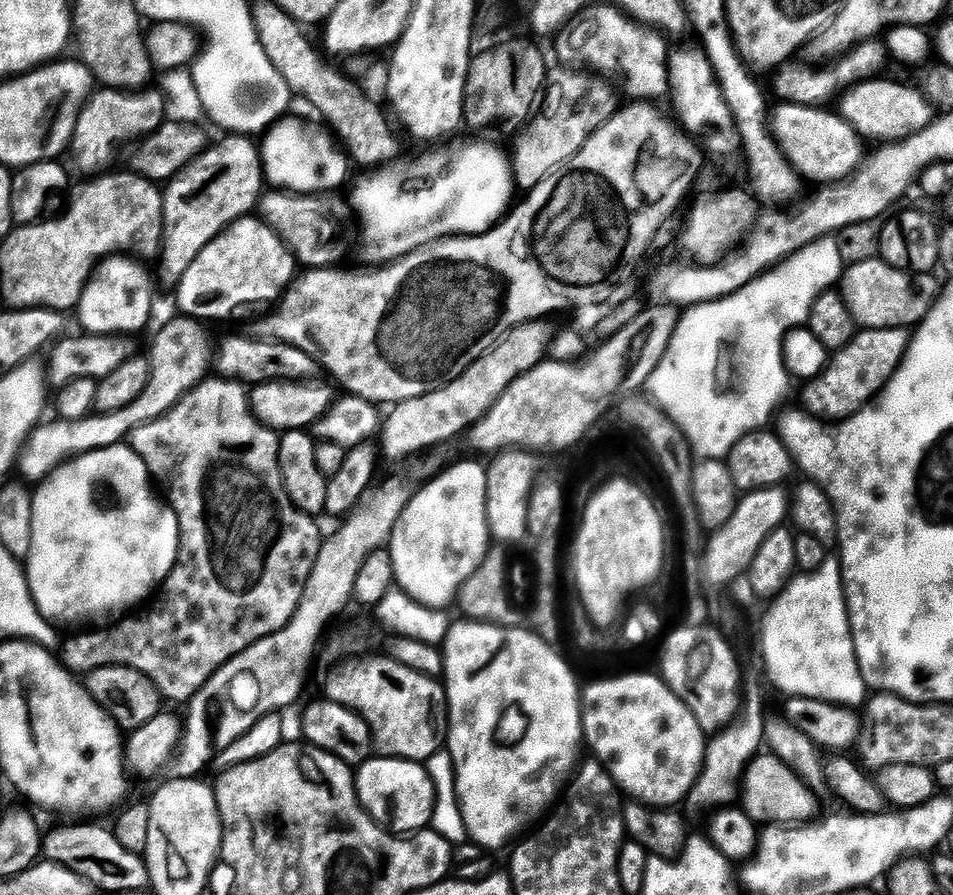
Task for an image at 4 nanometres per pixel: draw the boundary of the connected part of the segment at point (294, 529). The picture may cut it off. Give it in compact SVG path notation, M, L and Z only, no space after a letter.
M205 378L201 380L165 416L159 416L157 420L146 422L132 431L130 446L136 451L138 458L142 458L149 477L159 487L160 484L164 487L165 494L163 493L163 495L166 497L166 503L168 507L174 510L174 514L178 518L180 549L176 555L176 565L172 568L172 573L164 579L162 591L151 601L151 604L153 604L149 612L137 611L135 614L128 614L117 619L111 626L100 626L95 630L77 631L80 632L77 636L72 636L65 642L62 663L73 674L87 674L106 666L126 666L149 676L158 686L160 695L165 701L181 700L181 702L187 702L192 699L194 694L198 694L198 690L202 690L206 686L208 679L218 669L226 666L226 662L230 662L230 658L242 654L242 650L254 646L254 642L258 642L267 636L273 636L275 632L286 627L298 610L298 602L302 602L302 590L306 590L310 570L314 570L314 562L318 558L318 550L322 543L320 528L316 525L317 521L313 517L304 512L299 512L290 502L290 498L286 494L286 486L282 482L282 470L278 462L280 436L273 432L271 428L267 428L265 424L261 424L252 415L252 408L248 405L248 392L245 385L235 380L212 379Z

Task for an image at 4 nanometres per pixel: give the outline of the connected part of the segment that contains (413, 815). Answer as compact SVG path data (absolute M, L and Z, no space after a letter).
M380 756L359 765L354 775L360 805L370 813L377 824L396 834L415 834L431 825L436 791L423 763Z

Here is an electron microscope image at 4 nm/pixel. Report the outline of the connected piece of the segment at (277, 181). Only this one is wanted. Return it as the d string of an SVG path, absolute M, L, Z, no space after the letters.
M281 118L263 133L264 144L259 145L260 163L264 166L264 179L273 189L293 194L328 194L331 188L340 188L348 176L349 157L345 149L334 139L333 133L323 132L308 120L288 120Z

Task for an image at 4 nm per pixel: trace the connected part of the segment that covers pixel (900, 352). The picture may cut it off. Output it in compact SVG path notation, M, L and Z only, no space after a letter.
M866 328L857 331L855 338L829 359L828 365L803 385L803 411L825 422L843 422L861 412L879 396L904 361L909 339L907 328Z

